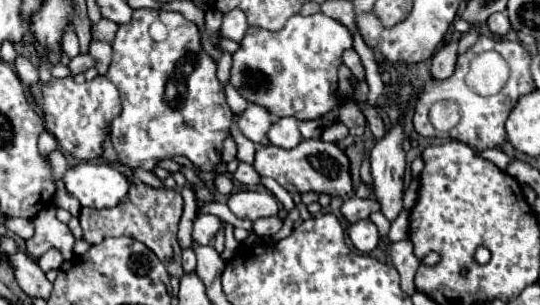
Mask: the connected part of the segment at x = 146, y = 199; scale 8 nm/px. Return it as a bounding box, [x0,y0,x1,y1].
[81,183,183,278]

